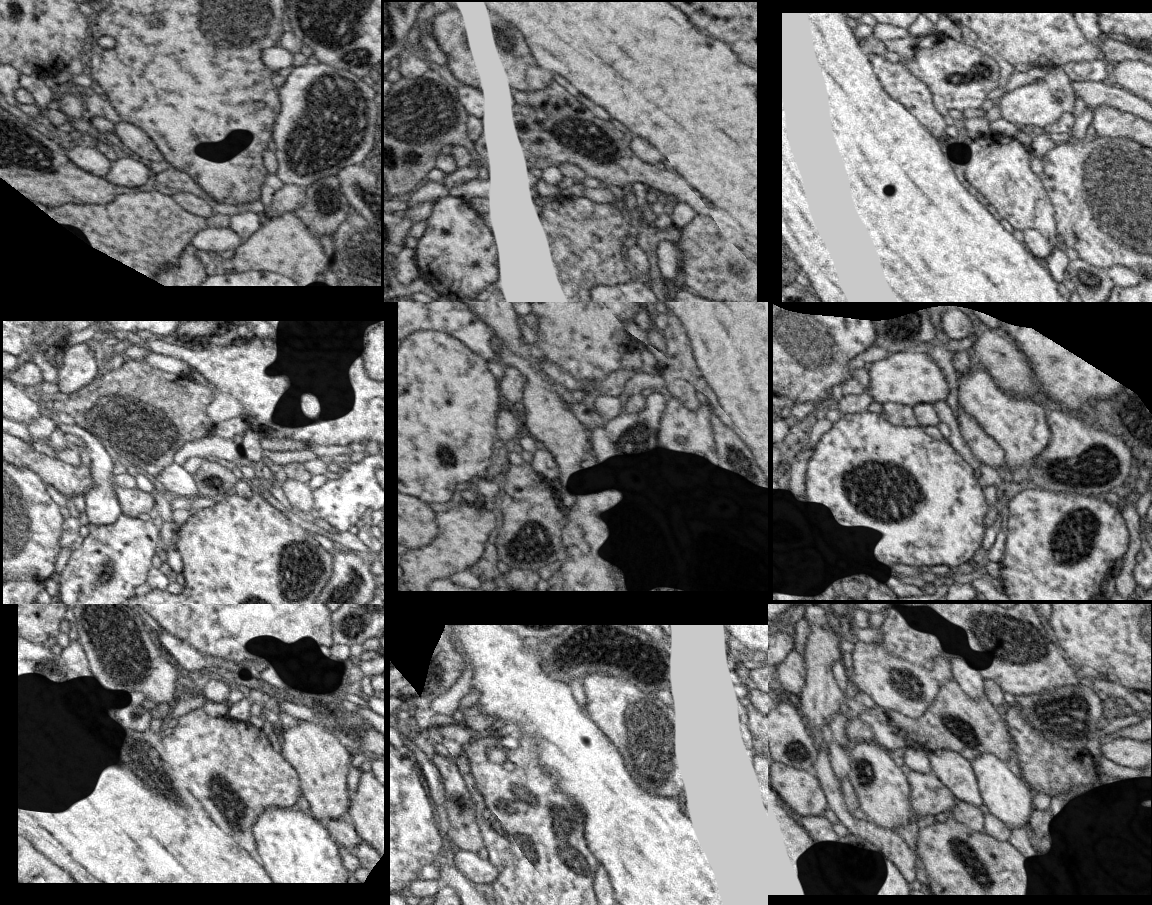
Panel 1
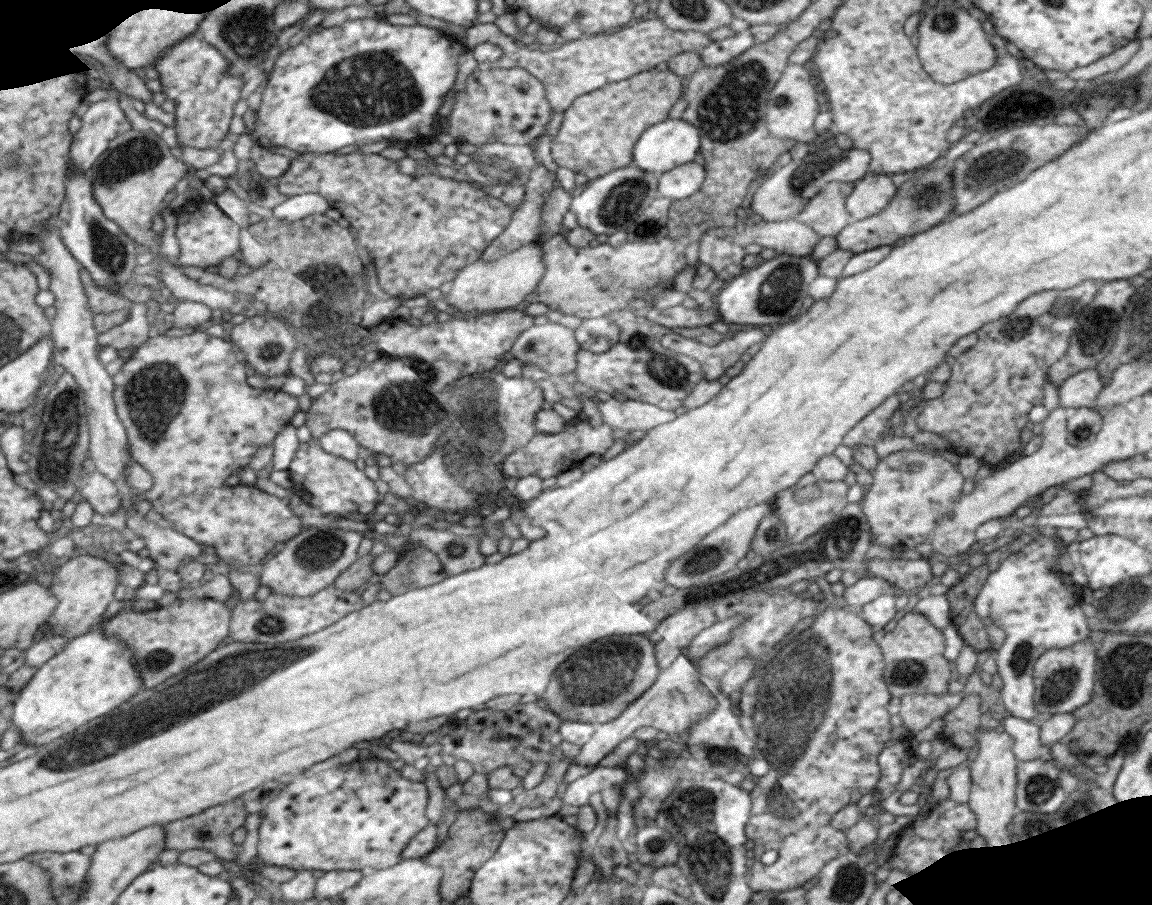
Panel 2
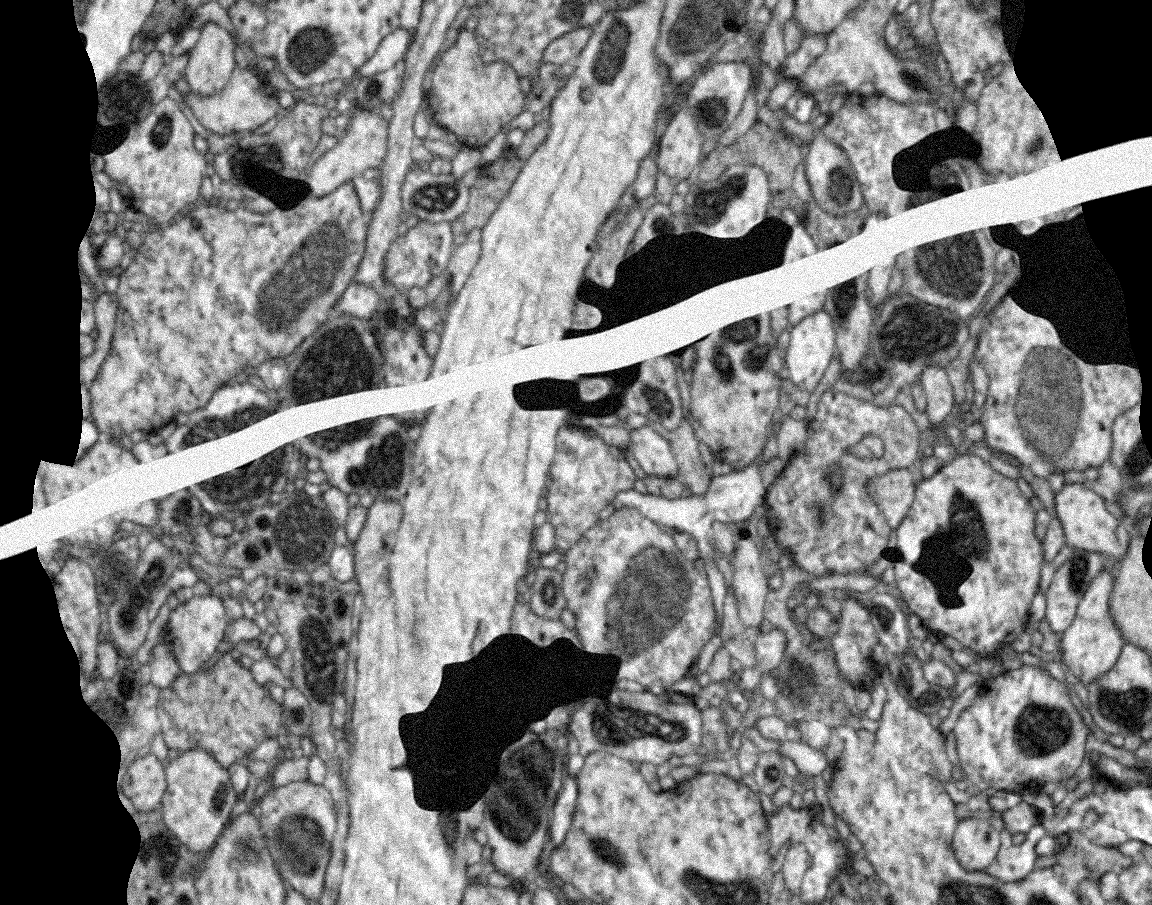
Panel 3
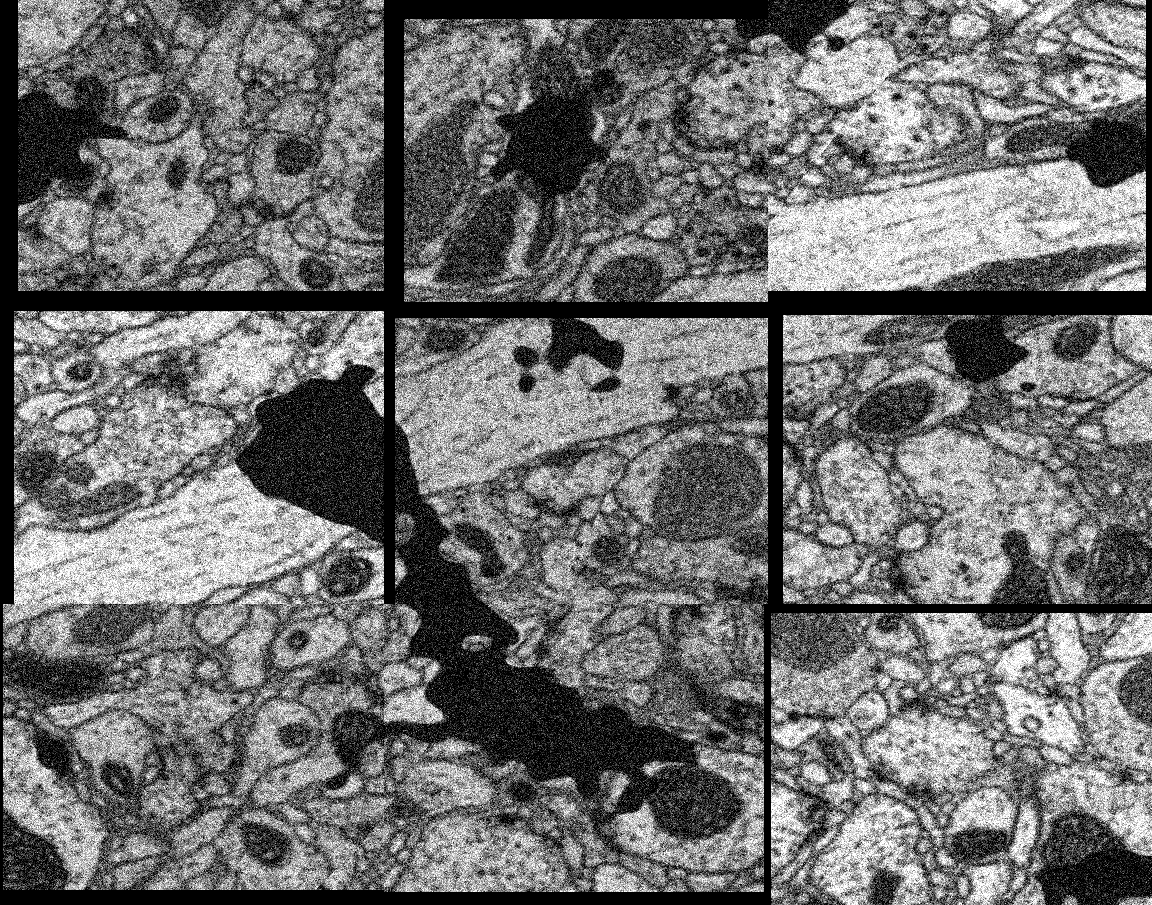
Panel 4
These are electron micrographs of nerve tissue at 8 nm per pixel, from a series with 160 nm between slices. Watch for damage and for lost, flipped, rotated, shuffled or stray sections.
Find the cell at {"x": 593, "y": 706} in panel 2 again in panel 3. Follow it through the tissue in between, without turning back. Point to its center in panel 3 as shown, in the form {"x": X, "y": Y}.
{"x": 375, "y": 542}

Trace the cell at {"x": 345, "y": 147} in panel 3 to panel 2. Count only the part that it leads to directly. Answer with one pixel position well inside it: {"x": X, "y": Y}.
{"x": 1147, "y": 420}

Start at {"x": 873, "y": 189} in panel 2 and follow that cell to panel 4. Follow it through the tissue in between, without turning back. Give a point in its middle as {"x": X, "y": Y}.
{"x": 217, "y": 624}

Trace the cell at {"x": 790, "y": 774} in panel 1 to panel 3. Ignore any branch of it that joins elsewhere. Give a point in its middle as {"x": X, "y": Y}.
{"x": 681, "y": 147}

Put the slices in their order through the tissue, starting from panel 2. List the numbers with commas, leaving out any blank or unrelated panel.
2, 4, 1, 3

